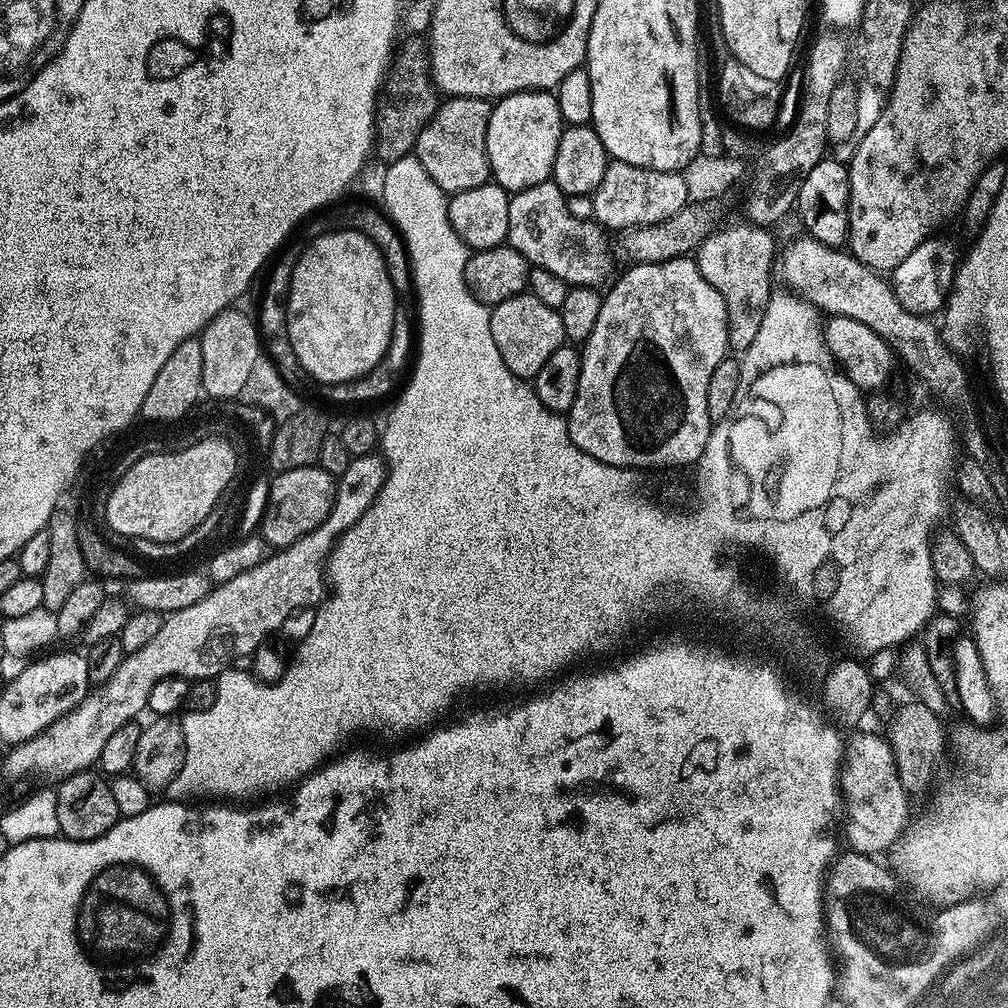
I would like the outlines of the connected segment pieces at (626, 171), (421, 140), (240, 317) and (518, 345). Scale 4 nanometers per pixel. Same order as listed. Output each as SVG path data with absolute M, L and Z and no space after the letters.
M612 160L609 163L606 174L602 174L602 182L598 182L591 199L594 219L604 230L662 222L678 214L678 210L682 210L690 202L683 171L650 170L621 160Z
M454 96L441 103L434 118L422 130L414 149L414 159L426 170L426 174L430 174L430 178L434 178L434 182L445 194L474 190L474 186L489 183L492 167L486 150L486 130L492 110L493 105L483 96Z
M229 310L218 313L200 333L198 339L202 346L202 382L204 392L212 395L213 401L237 399L245 379L252 368L253 357L262 341L257 325L248 325L253 318L247 311Z
M527 290L495 305L491 314L490 334L494 334L494 346L498 346L502 362L506 362L508 369L516 376L535 378L546 363L546 358L550 358L554 350L565 347L566 337L559 311L538 302L538 298L534 298Z

